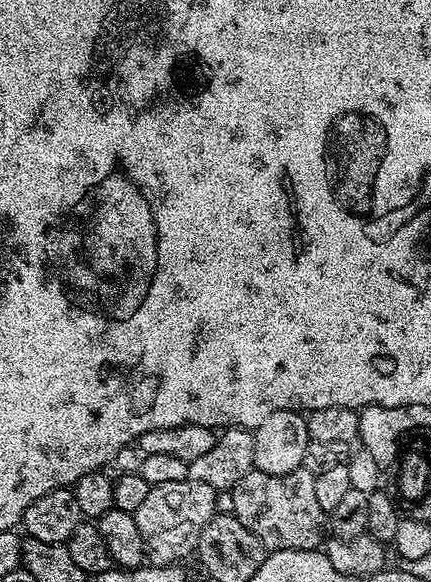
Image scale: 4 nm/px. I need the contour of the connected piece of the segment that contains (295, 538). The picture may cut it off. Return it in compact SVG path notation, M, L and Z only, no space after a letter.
M299 466L295 471L285 473L283 476L274 476L271 473L263 473L258 470L245 473L241 481L231 488L229 498L231 498L230 510L267 547L268 552L273 551L317 551L325 543L325 513L321 505L317 502L317 492L314 491L315 475L309 473Z

